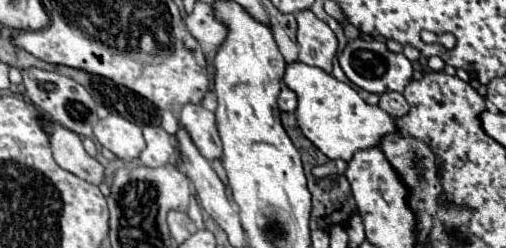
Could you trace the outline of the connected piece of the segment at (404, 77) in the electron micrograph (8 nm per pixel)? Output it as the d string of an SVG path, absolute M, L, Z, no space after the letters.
M356 38L346 44L342 54L338 56L340 66L348 80L356 84L362 90L374 92L374 94L384 94L384 92L404 92L406 84L412 80L412 64L404 54L394 54L386 48L384 42L378 40L368 40L368 38Z

